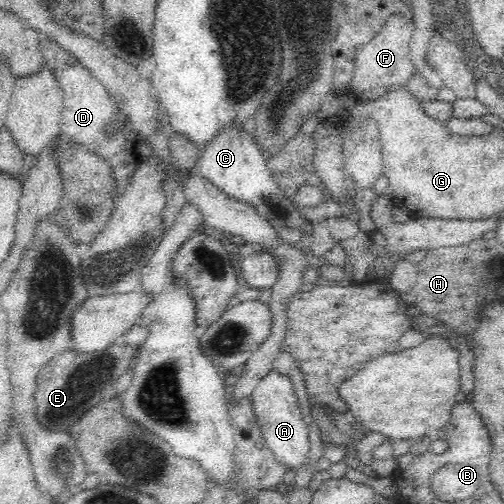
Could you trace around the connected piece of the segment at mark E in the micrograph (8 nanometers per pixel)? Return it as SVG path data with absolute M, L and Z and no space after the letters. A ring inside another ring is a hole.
M117 342L102 352L79 354L69 350L52 358L40 370L34 394L38 422L54 432L69 432L69 426L74 421L113 393L116 380L132 368L132 362L136 358L135 353L129 347Z

